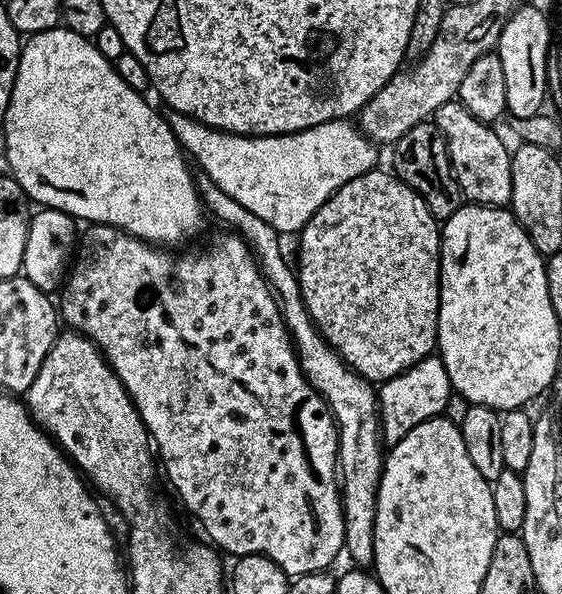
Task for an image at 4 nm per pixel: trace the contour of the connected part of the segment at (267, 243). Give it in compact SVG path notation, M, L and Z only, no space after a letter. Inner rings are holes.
M196 168L193 173L195 190L199 192L199 199L203 208L217 220L230 227L238 236L246 241L252 253L255 254L263 278L271 286L271 292L279 303L279 310L283 316L291 340L295 342L295 351L299 355L299 365L307 381L327 401L331 414L335 417L335 426L339 429L339 460L337 462L337 477L341 482L341 500L343 502L343 522L345 535L343 544L346 556L351 556L352 562L367 567L375 560L373 555L373 539L375 538L375 504L379 494L379 480L383 474L385 449L381 444L379 432L379 398L377 389L372 382L364 379L343 361L342 357L331 348L331 344L323 338L314 321L311 312L305 307L303 296L299 290L299 279L294 268L287 266L283 258L281 235L265 219L253 215L253 211L241 207L237 199L225 195L205 171Z

